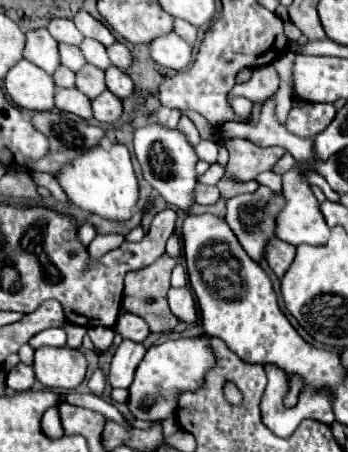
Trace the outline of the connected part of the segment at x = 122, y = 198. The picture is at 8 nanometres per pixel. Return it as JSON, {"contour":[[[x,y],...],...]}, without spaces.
{"contour":[[[98,144],[90,148],[90,152],[78,156],[74,164],[66,164],[56,180],[74,204],[110,220],[128,220],[138,202],[138,180],[132,170],[130,152],[124,144],[112,144],[110,148]]]}

